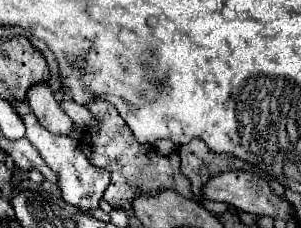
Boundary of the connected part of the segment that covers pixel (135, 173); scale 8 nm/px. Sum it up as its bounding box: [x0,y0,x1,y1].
[81,98,193,208]

